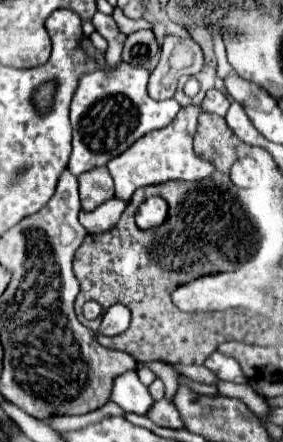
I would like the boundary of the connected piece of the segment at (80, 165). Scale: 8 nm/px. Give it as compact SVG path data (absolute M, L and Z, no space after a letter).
M88 36L80 38L80 48L86 50L86 54L90 54L90 58L96 62L96 70L82 74L70 104L72 154L68 160L68 170L74 172L74 176L104 166L108 160L130 148L140 136L168 126L180 110L180 104L176 100L158 102L148 96L146 84L150 72L146 68L120 62L110 70L104 52L94 48Z

